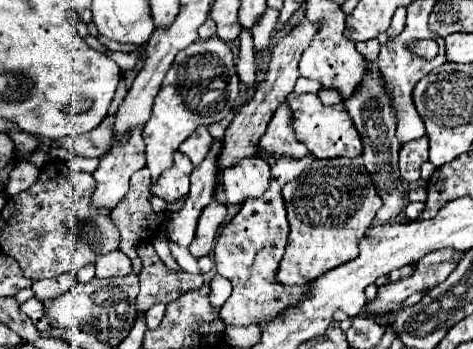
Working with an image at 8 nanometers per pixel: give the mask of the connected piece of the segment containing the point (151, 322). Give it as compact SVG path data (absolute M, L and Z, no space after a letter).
M161 303L149 307L149 311L145 313L145 319L147 319L147 327L149 327L149 329L157 329L157 325L161 323L161 319L163 319L163 315L165 315L165 309L167 309L167 307L161 305Z

